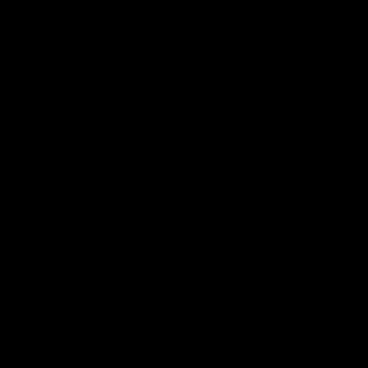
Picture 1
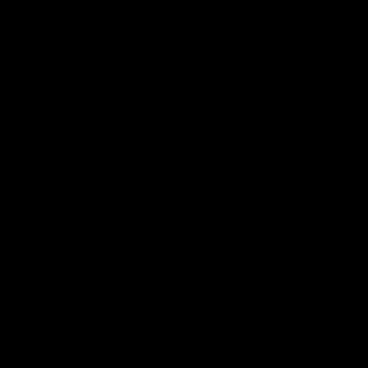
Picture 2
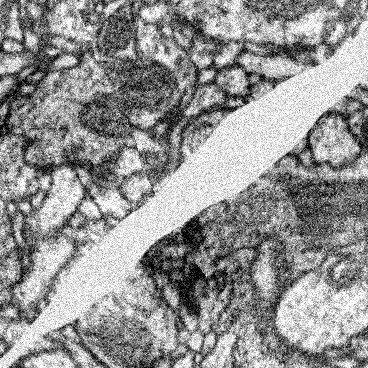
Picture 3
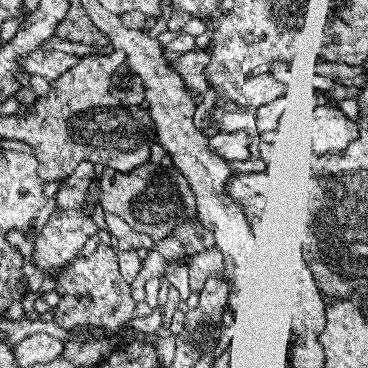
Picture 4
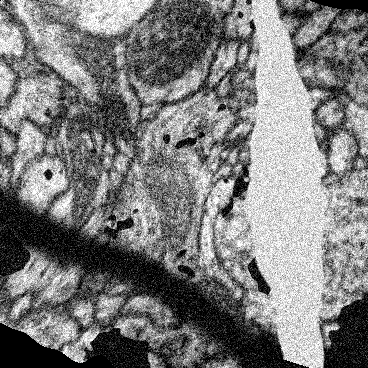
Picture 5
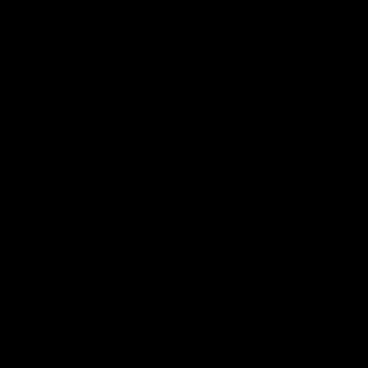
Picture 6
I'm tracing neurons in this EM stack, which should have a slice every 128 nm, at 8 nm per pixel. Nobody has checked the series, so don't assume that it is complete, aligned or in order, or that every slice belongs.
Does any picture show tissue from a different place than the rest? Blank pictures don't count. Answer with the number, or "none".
none

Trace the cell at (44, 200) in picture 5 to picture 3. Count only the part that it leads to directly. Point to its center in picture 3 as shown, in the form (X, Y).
(330, 140)

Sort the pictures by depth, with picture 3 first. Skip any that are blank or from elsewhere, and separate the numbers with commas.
3, 4, 5

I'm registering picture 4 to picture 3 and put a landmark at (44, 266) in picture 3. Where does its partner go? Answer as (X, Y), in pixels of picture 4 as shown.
(38, 275)

